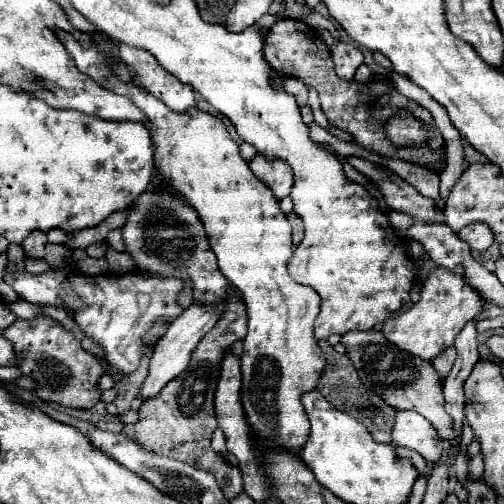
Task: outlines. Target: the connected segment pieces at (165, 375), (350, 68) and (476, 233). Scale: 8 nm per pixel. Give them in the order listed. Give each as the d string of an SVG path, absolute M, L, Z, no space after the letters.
M193 303L191 307L187 307L183 311L181 317L177 317L167 327L167 333L153 347L153 355L151 355L151 361L149 361L149 375L145 377L145 381L143 381L141 389L139 389L139 399L141 401L153 399L157 393L161 393L161 389L167 385L167 381L175 379L177 375L181 375L187 369L193 349L197 347L201 337L217 323L217 319L221 317L221 309L223 309L223 303L219 303L217 307L205 307L205 305Z
M337 43L331 49L331 57L335 63L335 73L343 79L343 81L351 81L357 67L363 63L363 55L355 45L347 45L347 43Z
M473 223L473 225L467 225L465 229L461 229L459 233L459 239L469 243L471 249L477 249L477 251L485 251L491 243L493 243L493 233L487 225L483 223Z

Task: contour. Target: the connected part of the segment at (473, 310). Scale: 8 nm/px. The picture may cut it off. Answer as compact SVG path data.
M439 267L431 271L429 277L425 279L421 299L417 303L411 309L403 311L399 317L383 323L383 335L399 349L415 357L421 357L423 361L433 361L439 353L443 353L447 347L453 345L463 325L479 315L481 305L483 299L475 293L475 289L469 289L469 285L465 285L461 269L449 271Z

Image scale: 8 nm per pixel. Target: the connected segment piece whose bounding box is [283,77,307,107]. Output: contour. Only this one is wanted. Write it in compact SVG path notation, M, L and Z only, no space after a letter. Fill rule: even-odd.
M287 77L287 81L285 81L283 89L285 89L285 91L289 91L289 93L293 93L293 95L295 95L295 99L297 99L297 103L299 103L301 107L307 103L307 87L303 85L303 81L301 81L301 79L296 77Z

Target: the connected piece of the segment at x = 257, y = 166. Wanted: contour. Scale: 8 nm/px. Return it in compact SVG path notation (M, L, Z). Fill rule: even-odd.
M257 153L249 161L249 169L255 173L255 177L265 183L277 199L283 199L289 195L293 185L293 173L283 161L267 161L261 153Z

